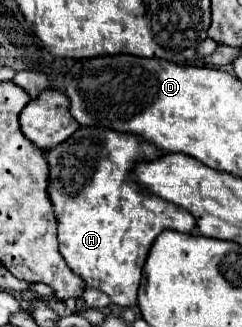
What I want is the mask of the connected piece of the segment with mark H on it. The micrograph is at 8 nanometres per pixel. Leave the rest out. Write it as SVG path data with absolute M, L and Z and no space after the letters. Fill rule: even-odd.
M78 128L76 134L64 140L60 146L46 150L46 160L50 168L48 178L48 198L54 206L54 214L58 220L58 242L60 254L68 262L68 266L84 280L86 288L98 288L110 296L110 300L118 306L130 308L136 304L138 286L142 280L142 268L148 256L148 250L156 236L164 230L192 232L196 228L194 216L166 200L150 194L140 184L128 180L128 172L138 160L158 158L162 150L154 144L136 138L132 134L120 134L104 128Z

